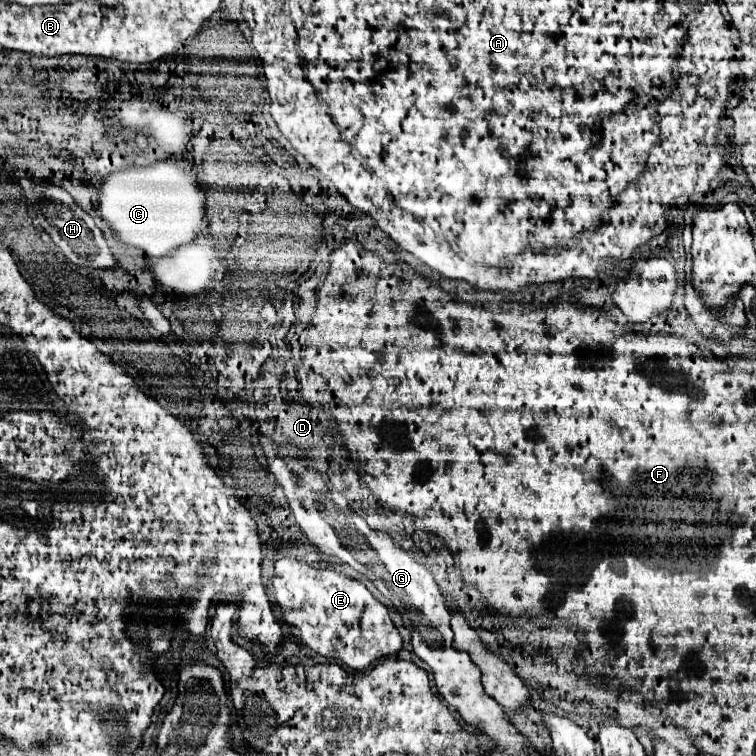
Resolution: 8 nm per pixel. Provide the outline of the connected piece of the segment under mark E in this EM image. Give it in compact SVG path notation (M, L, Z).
M281 558L275 564L275 576L273 576L273 590L275 590L275 602L282 610L283 618L301 630L301 640L319 656L341 662L351 670L365 670L373 662L395 658L395 654L401 650L401 634L392 622L389 609L385 604L375 600L371 592L357 580L351 580L343 574L337 574L333 570L315 570L309 568L297 560Z

